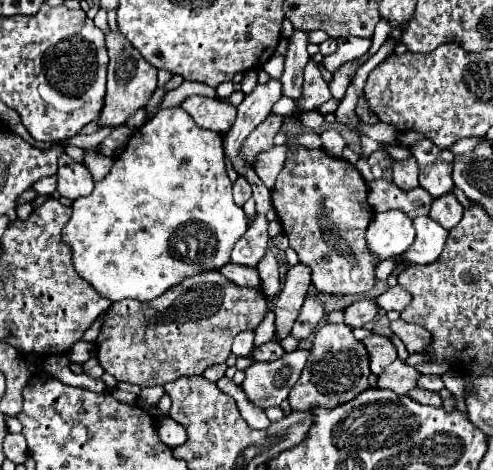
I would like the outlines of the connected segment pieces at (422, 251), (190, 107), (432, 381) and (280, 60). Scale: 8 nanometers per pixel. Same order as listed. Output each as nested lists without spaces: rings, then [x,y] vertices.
[[[430,217],[414,219],[414,229],[416,229],[416,241],[404,253],[404,263],[426,265],[436,261],[444,249],[448,231]]]
[[[188,97],[182,107],[192,115],[192,119],[210,131],[226,133],[232,127],[232,119],[236,119],[236,107],[230,103],[222,103],[218,99],[208,97]]]
[[[422,375],[420,379],[418,379],[418,383],[416,383],[420,389],[428,389],[428,391],[440,391],[440,389],[444,389],[444,383],[442,383],[442,379],[438,377],[438,375]]]
[[[274,53],[264,65],[262,69],[272,77],[272,79],[280,79],[282,71],[284,71],[284,57],[280,53]]]

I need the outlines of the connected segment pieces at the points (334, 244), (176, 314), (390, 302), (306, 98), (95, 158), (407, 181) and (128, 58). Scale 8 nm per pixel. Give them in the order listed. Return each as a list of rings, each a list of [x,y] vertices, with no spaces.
[[[286,141],[286,145],[288,145],[286,165],[284,165],[284,169],[280,171],[280,175],[278,175],[278,179],[276,179],[276,185],[274,185],[274,189],[272,189],[272,205],[274,205],[274,209],[276,209],[276,215],[278,215],[280,223],[282,223],[282,231],[284,231],[286,237],[290,239],[290,247],[298,253],[298,259],[300,259],[306,267],[310,267],[310,271],[312,271],[312,285],[316,287],[318,293],[334,295],[334,297],[344,297],[344,295],[354,295],[354,293],[368,293],[368,291],[374,287],[374,283],[376,283],[376,265],[380,263],[380,259],[376,259],[376,255],[372,255],[372,253],[368,251],[368,243],[366,243],[366,239],[364,239],[364,231],[368,229],[368,223],[370,223],[370,219],[372,219],[372,215],[374,215],[372,207],[368,207],[368,201],[366,201],[366,197],[368,197],[368,185],[366,185],[364,177],[360,175],[360,171],[358,171],[352,163],[348,163],[346,159],[334,159],[334,157],[330,157],[326,151],[322,151],[322,149],[306,149],[306,147],[302,147],[302,145],[292,145],[290,141]]]
[[[204,271],[184,279],[148,303],[136,299],[112,303],[96,339],[96,357],[104,371],[118,381],[140,387],[202,375],[210,365],[228,359],[232,341],[240,331],[254,331],[260,325],[266,305],[268,301],[260,289],[240,287],[224,279],[220,271]]]
[[[400,285],[390,287],[386,293],[378,297],[378,305],[384,311],[402,311],[410,303],[410,293],[406,293]]]
[[[310,59],[304,69],[304,95],[298,101],[298,107],[302,111],[312,111],[328,99],[332,99],[332,93],[328,89],[328,83],[322,79],[320,65],[314,59]]]
[[[88,149],[88,151],[86,151],[86,167],[88,167],[88,171],[92,173],[94,183],[98,183],[100,179],[104,179],[104,175],[108,175],[112,163],[114,163],[112,159],[102,157],[102,155],[96,155],[94,149]]]
[[[406,159],[406,161],[396,161],[394,163],[394,183],[402,191],[410,191],[418,187],[418,163],[416,159]]]
[[[110,31],[106,35],[106,47],[110,55],[108,63],[108,91],[104,97],[104,107],[100,113],[100,127],[120,127],[124,125],[138,109],[146,107],[152,93],[156,91],[156,69],[146,63],[146,59],[128,43],[122,33]]]

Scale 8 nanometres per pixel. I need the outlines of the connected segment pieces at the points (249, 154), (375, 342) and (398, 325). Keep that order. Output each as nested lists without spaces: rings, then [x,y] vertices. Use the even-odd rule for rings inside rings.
[[[270,113],[268,119],[266,119],[260,127],[256,127],[256,129],[246,137],[246,141],[244,141],[244,145],[242,145],[242,153],[244,153],[244,157],[248,159],[248,163],[254,161],[256,153],[268,151],[268,149],[274,145],[272,139],[274,139],[274,135],[280,131],[280,125],[282,125],[282,117],[276,115],[276,113]]]
[[[368,335],[362,339],[368,357],[370,357],[370,371],[374,375],[380,375],[390,363],[394,363],[398,359],[396,349],[392,345],[392,341],[388,337],[382,335]]]
[[[402,319],[390,321],[390,329],[396,337],[400,337],[406,343],[406,349],[410,353],[420,353],[430,343],[430,333],[426,329],[422,329],[418,325],[412,325],[412,323],[406,323]]]

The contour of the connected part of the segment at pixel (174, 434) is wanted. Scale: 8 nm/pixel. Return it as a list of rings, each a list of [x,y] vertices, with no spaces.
[[[158,417],[158,429],[160,429],[160,439],[168,445],[168,447],[178,447],[184,445],[188,441],[188,435],[184,431],[184,427],[180,423],[176,423],[170,417]]]

